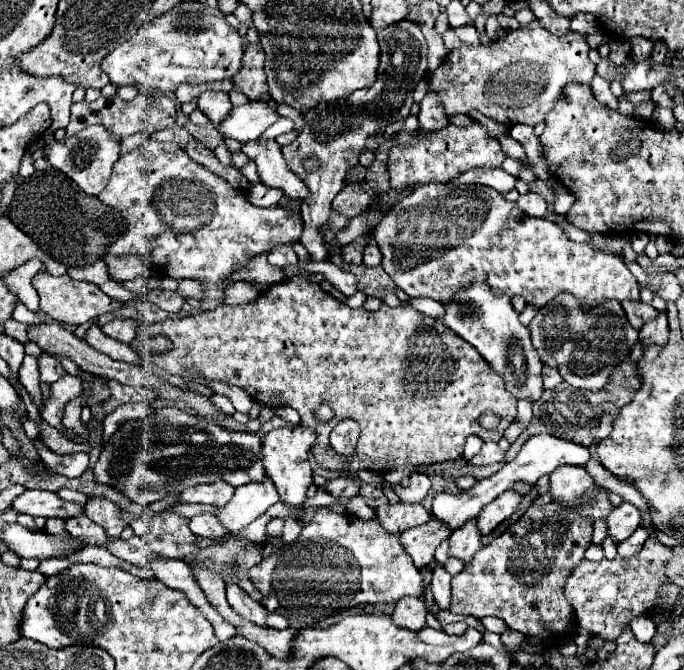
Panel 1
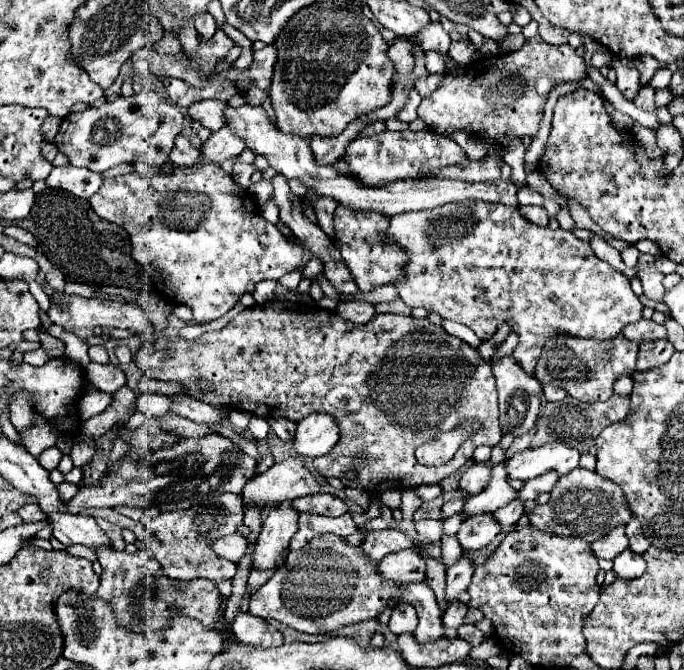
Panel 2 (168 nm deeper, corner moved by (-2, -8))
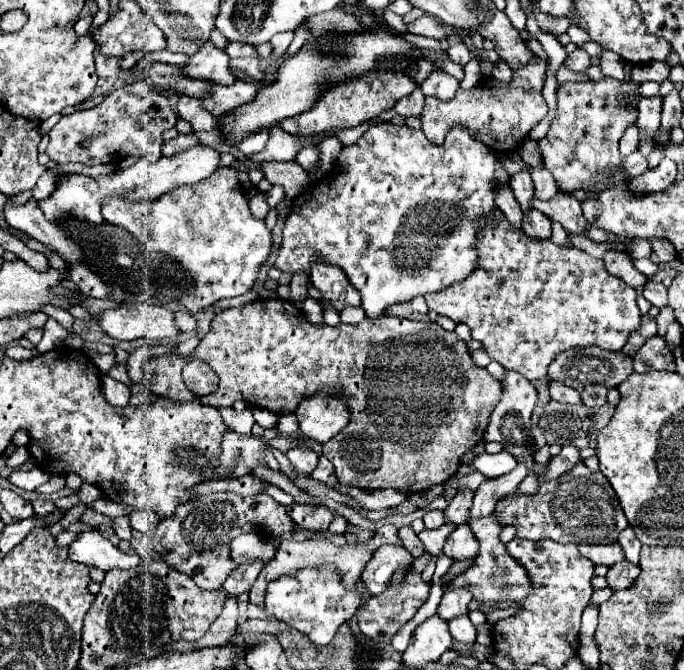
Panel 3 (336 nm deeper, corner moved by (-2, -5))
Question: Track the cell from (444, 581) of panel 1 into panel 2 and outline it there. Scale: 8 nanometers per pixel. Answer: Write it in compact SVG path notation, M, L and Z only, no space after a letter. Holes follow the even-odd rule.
M460 601L450 603L448 609L446 609L446 613L444 613L444 617L442 617L444 625L446 625L446 627L460 627L460 625L464 625L464 615L466 615L466 611L468 611L468 605L464 605L464 603L460 603Z

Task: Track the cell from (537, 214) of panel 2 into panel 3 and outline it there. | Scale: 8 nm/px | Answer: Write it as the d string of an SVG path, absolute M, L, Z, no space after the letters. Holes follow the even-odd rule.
M532 210L524 216L524 234L530 240L548 240L550 238L550 220L538 210Z

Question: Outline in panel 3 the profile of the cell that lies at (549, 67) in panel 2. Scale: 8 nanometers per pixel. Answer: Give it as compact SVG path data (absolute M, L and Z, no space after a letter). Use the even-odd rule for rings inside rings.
M534 58L528 66L524 66L522 70L516 72L516 78L520 74L520 82L524 82L526 86L522 88L516 88L516 82L510 82L510 84L500 84L496 82L493 77L482 77L480 82L470 88L470 90L458 90L456 96L452 100L448 100L446 104L438 98L426 98L426 106L424 106L424 112L422 112L422 130L426 134L426 138L432 142L432 144L442 144L446 134L450 132L452 124L464 124L468 126L470 134L484 142L486 146L490 146L492 150L496 152L510 152L510 150L516 150L520 146L520 142L526 138L526 134L546 116L548 108L546 108L546 102L542 98L542 84L544 84L544 68L546 64L540 60L540 58Z

